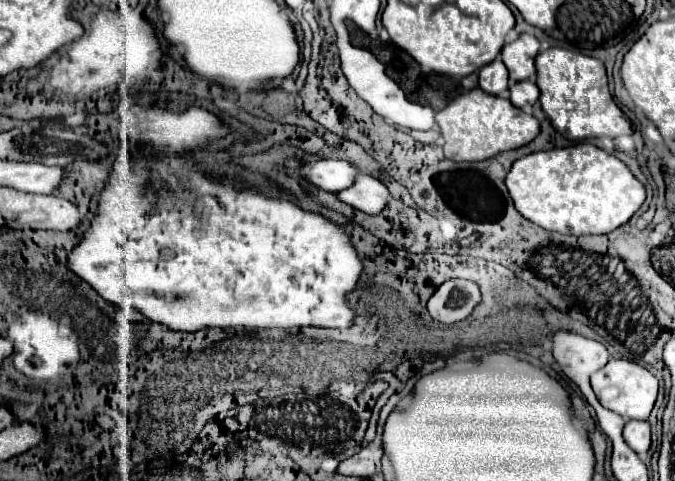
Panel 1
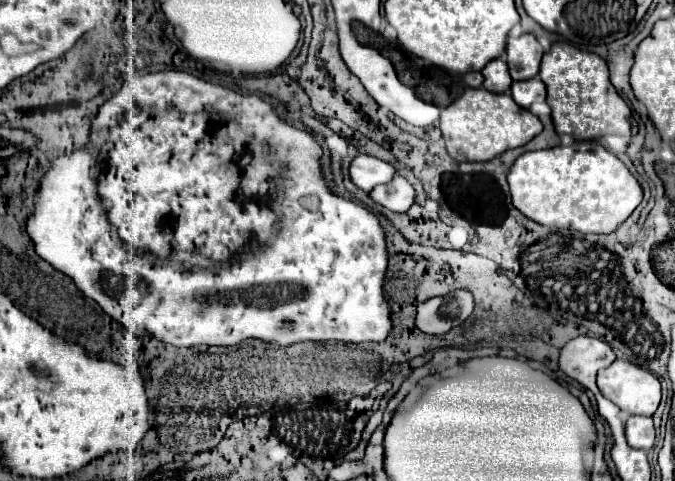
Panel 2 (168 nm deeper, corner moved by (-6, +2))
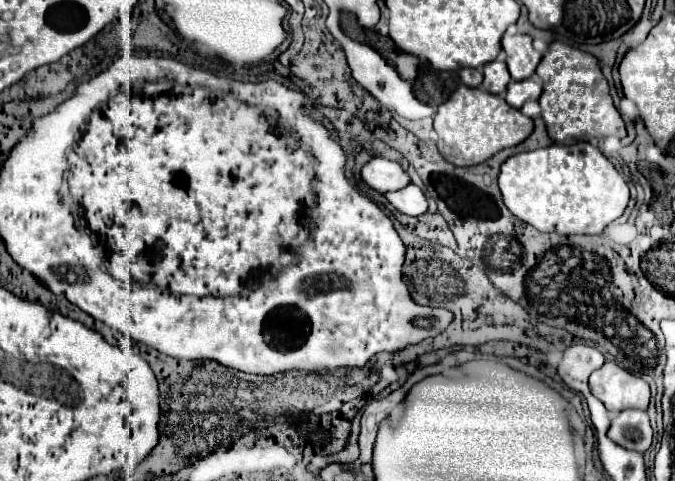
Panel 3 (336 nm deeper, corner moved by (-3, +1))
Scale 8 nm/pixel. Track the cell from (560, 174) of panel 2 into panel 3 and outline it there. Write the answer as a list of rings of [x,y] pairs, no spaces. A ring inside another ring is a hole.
[[[575,143],[569,147],[551,145],[545,149],[535,149],[529,153],[517,153],[501,165],[499,189],[509,211],[521,221],[533,225],[545,233],[559,235],[601,235],[603,229],[623,215],[629,203],[629,187],[625,179],[617,173],[611,161],[591,143]]]

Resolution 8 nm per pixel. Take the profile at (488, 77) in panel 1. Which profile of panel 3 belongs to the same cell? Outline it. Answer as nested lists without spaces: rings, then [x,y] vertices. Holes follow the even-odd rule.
[[[495,59],[483,67],[483,83],[481,87],[489,93],[503,95],[507,91],[507,85],[511,83],[511,75],[507,69],[507,63],[503,59]]]

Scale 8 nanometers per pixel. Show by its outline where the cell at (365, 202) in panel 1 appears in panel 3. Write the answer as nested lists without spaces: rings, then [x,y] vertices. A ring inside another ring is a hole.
[[[413,183],[407,185],[405,189],[387,193],[385,197],[389,199],[389,203],[393,203],[405,215],[423,215],[423,213],[427,213],[427,207],[429,207],[423,191]]]

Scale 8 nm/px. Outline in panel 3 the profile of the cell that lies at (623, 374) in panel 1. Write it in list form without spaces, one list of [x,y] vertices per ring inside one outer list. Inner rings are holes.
[[[605,363],[601,369],[595,369],[589,377],[589,387],[611,413],[629,407],[647,409],[649,405],[649,385],[641,377],[621,369],[617,363]]]

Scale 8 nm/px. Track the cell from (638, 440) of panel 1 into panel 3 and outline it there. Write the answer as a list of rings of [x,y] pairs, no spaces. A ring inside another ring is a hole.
[[[641,409],[619,411],[615,417],[611,417],[607,437],[625,449],[645,453],[653,441],[653,431],[649,425],[647,411]]]

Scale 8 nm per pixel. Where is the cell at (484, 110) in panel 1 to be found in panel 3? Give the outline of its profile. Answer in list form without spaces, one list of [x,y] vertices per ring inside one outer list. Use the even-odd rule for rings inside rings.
[[[457,87],[453,95],[439,105],[435,115],[435,131],[439,135],[437,149],[445,161],[465,167],[487,161],[505,147],[519,145],[533,133],[533,121],[513,109],[505,99],[481,91],[477,87]]]

